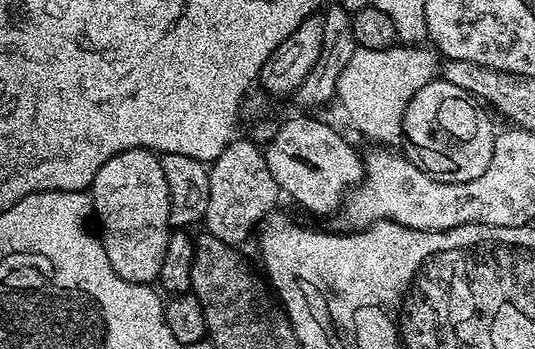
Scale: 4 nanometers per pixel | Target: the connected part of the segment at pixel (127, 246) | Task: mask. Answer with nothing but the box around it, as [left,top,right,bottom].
[89,148,173,285]

